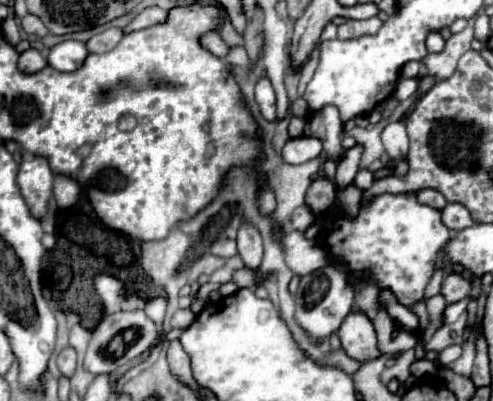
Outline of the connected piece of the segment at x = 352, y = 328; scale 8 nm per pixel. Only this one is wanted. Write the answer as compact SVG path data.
M350 312L342 322L338 334L340 334L342 348L350 358L358 362L368 362L378 358L380 352L376 344L376 332L368 316L360 312Z

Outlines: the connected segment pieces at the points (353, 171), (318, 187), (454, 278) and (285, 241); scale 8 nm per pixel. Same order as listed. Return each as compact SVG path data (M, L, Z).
M356 144L352 148L346 150L344 158L338 162L338 170L336 170L336 182L340 188L348 186L354 182L354 176L358 174L360 170L360 156L364 152L364 146L362 144Z
M316 178L310 184L310 190L306 192L306 206L310 206L312 214L320 214L328 210L336 202L334 186L328 182L328 178Z
M450 272L444 282L442 282L442 296L446 298L448 304L458 302L462 298L466 298L470 294L470 282L458 274L458 272Z
M296 230L286 232L286 238L282 238L282 248L288 268L298 276L312 274L328 262L322 246L318 246L314 240L306 240L304 234L298 234Z

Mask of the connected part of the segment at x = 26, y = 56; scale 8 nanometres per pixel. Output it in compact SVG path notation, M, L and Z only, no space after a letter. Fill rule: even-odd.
M36 48L24 50L24 52L20 54L20 58L18 58L18 68L20 68L22 72L28 72L28 74L38 72L38 70L42 70L44 66L46 66L46 58L44 58Z

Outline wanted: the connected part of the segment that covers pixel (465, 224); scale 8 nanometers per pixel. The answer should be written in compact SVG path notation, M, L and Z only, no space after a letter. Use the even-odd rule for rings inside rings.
M448 202L444 206L442 222L452 230L464 230L464 228L470 228L474 224L468 208L462 204L456 204L456 202Z

